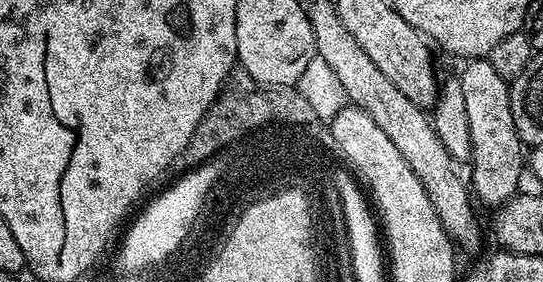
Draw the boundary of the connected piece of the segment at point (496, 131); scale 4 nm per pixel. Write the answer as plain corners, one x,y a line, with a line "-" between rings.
486,58
472,59
464,67
467,68
458,78
461,81
461,93
465,93
465,113
469,113
469,187
478,202
480,199
483,203
498,205
516,194
517,177
521,177
525,169
525,144
517,137
517,129
513,125
508,80
503,79

